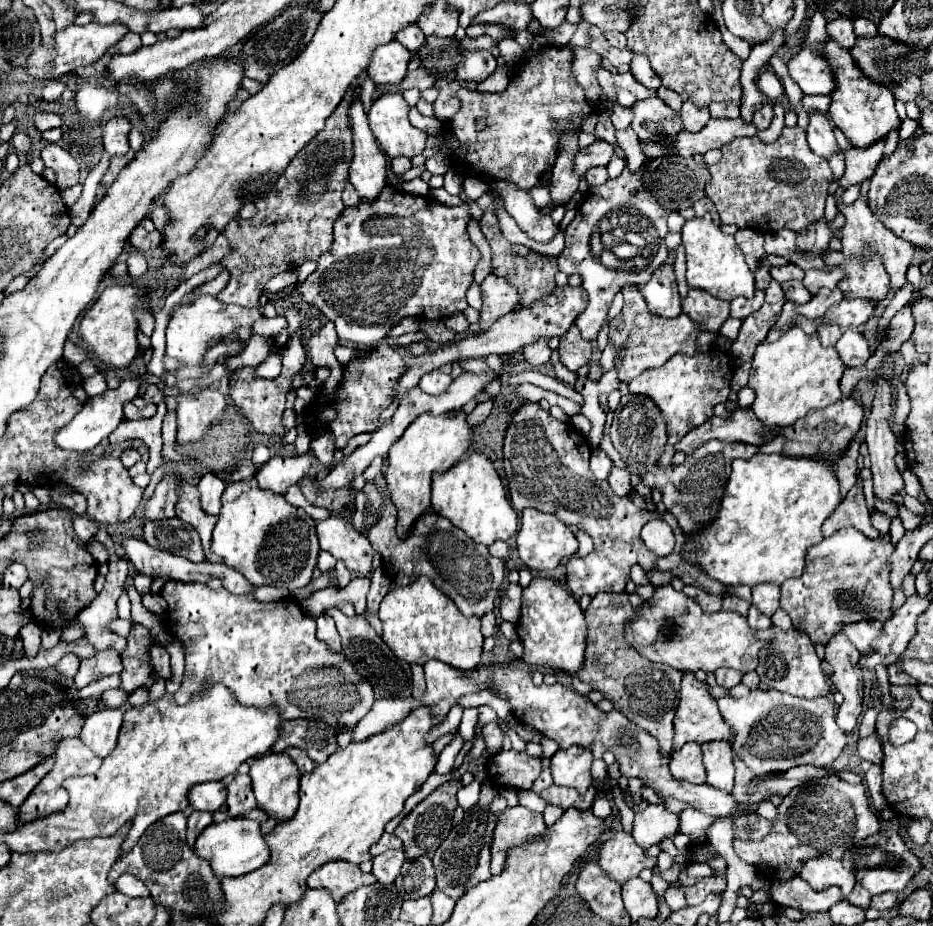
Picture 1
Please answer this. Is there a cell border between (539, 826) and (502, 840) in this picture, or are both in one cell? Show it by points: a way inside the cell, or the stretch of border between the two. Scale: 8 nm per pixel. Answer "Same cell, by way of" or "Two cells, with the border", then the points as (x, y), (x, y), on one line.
Same cell, by way of (519, 829)

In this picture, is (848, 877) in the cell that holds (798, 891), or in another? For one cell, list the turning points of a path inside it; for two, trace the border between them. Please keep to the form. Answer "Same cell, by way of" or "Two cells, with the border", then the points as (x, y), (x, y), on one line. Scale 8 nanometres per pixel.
Two cells, with the border (799, 876), (803, 881), (806, 881), (814, 890), (817, 890), (818, 892), (827, 890), (831, 887), (840, 888), (841, 893), (843, 895), (843, 899)

